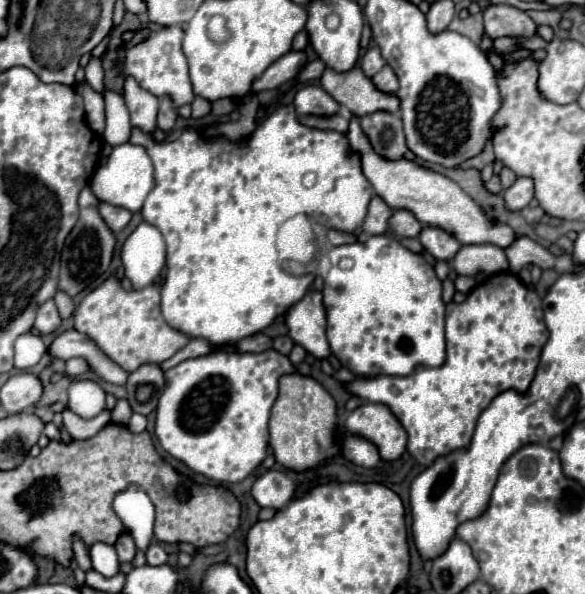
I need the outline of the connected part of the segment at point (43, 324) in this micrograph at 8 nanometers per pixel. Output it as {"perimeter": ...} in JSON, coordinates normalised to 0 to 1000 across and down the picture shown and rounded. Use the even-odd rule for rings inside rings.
{"perimeter":[[[87,502],[67,515],[63,535],[60,535],[60,556],[67,556],[70,562],[87,562],[101,549],[104,549],[104,532],[101,532],[101,522],[94,515],[94,505]]]}

